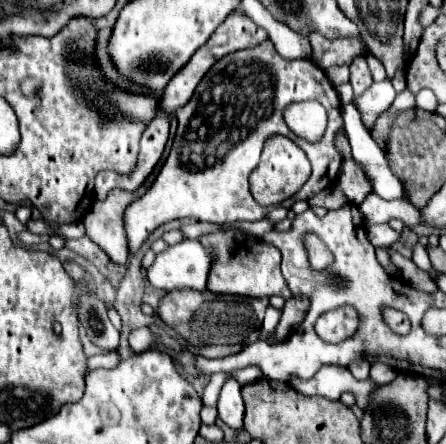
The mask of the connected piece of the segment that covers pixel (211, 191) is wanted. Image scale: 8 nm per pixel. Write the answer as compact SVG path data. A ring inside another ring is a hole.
M264 40L254 48L220 58L200 80L190 102L176 110L176 116L178 132L170 156L146 194L124 210L124 230L130 254L138 252L146 238L170 220L262 220L270 208L256 204L248 188L248 176L256 168L262 144L268 136L288 136L312 162L312 178L308 178L296 198L282 202L284 208L290 208L298 200L310 200L320 190L336 184L342 154L334 148L334 134L344 126L338 94L322 68L314 66L312 60L284 60L276 52L272 40ZM302 100L316 100L328 112L328 128L320 142L298 138L284 122L284 108Z

